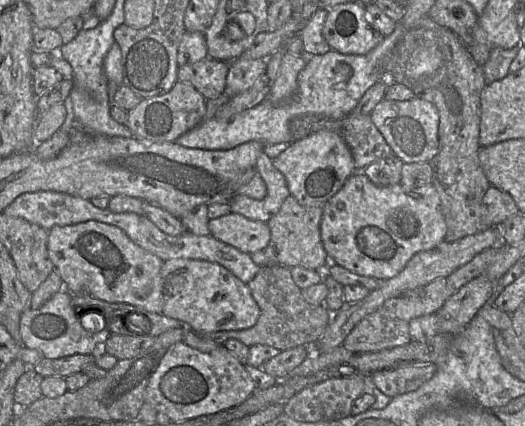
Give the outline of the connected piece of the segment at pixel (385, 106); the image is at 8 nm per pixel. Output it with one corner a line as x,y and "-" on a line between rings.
420,98
404,101
382,100
370,118
393,154
404,163
431,162
439,150
439,113
434,104

